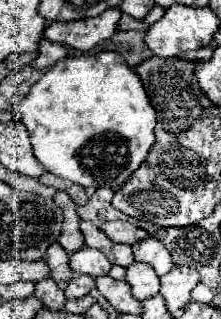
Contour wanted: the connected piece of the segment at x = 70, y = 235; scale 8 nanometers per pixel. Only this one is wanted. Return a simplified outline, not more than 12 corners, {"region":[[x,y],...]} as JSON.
{"region":[[64,190],[54,202],[64,212],[58,242],[68,254],[84,246],[78,206]]}

